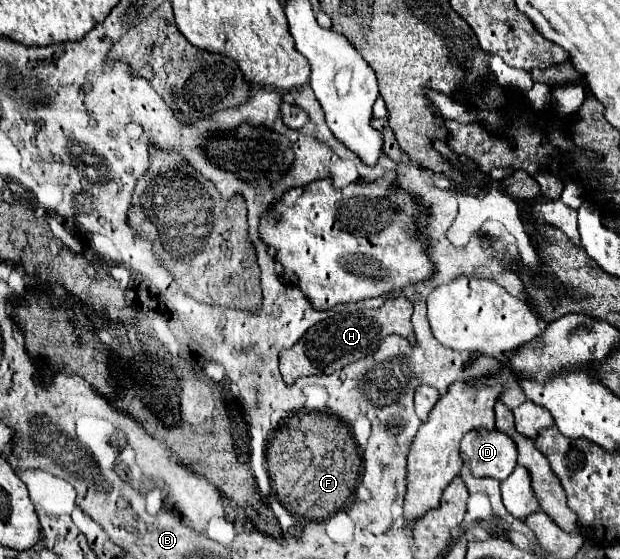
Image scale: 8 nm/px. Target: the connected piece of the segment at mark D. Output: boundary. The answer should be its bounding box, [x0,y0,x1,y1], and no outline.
[460,428,518,480]

